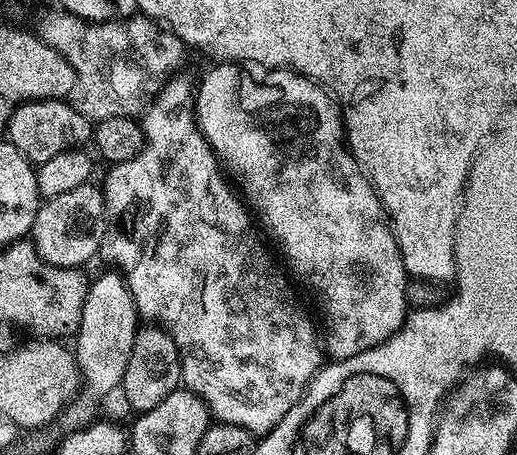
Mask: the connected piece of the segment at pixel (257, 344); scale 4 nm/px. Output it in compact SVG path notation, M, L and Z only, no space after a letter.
M175 81L164 88L161 94L154 98L152 105L141 117L140 123L145 136L144 149L137 157L131 161L115 164L109 170L104 183L104 195L106 197L106 218L108 227L106 229L106 239L104 241L104 256L111 260L113 267L126 277L126 285L132 294L134 304L138 307L139 317L146 322L155 322L165 328L169 336L174 339L180 354L180 366L182 367L182 384L195 392L201 400L205 400L206 407L209 408L211 417L215 421L224 424L235 424L244 430L255 434L265 434L296 406L296 402L304 394L307 384L320 367L318 361L318 344L314 341L315 325L311 317L301 312L288 297L282 293L280 285L274 281L274 276L270 273L270 268L266 265L266 256L262 253L262 248L258 245L258 236L250 232L250 220L234 205L234 200L230 197L230 192L226 189L227 181L220 173L220 166L216 161L213 152L206 139L198 131L194 119L194 109L192 107L192 88L188 85Z

